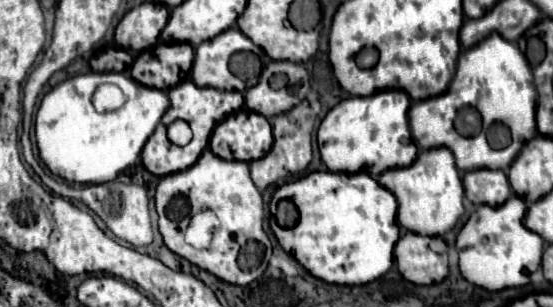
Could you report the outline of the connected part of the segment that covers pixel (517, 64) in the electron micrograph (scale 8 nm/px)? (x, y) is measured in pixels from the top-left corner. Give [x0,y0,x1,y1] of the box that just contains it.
[409,32,537,172]

